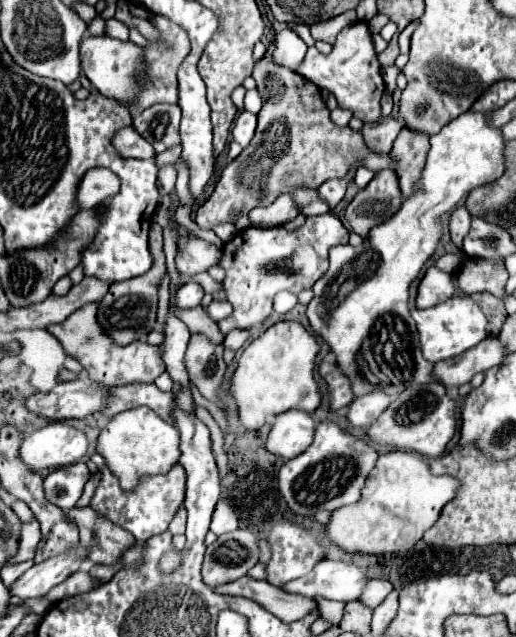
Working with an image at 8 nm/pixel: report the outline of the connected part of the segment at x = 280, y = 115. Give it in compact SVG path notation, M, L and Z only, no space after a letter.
M274 41L252 71L256 89L262 95L256 135L252 143L226 165L212 197L196 211L196 223L202 229L212 229L220 223L236 223L236 217L250 213L254 207L272 205L282 193L292 193L300 187L318 189L328 179L342 179L354 163L372 171L382 171L396 161L390 153L374 155L366 147L362 135L350 131L350 127L336 127L324 101L320 101L320 89L288 67L274 63L272 55Z

